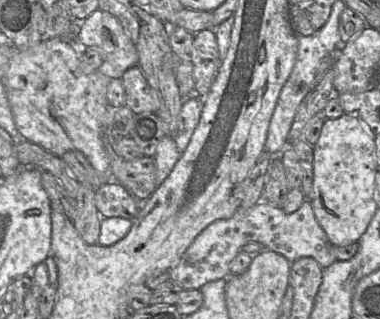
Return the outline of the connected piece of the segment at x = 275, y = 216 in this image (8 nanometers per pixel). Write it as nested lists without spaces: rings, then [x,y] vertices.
[[[306,199],[293,213],[286,213],[281,206],[260,201],[250,208],[239,207],[231,217],[207,226],[194,239],[178,263],[168,270],[171,280],[184,290],[191,290],[200,289],[211,281],[226,279],[232,260],[250,242],[263,244],[268,250],[283,255],[290,263],[301,257],[312,257],[325,269],[337,260],[335,246],[316,220],[310,200]]]

